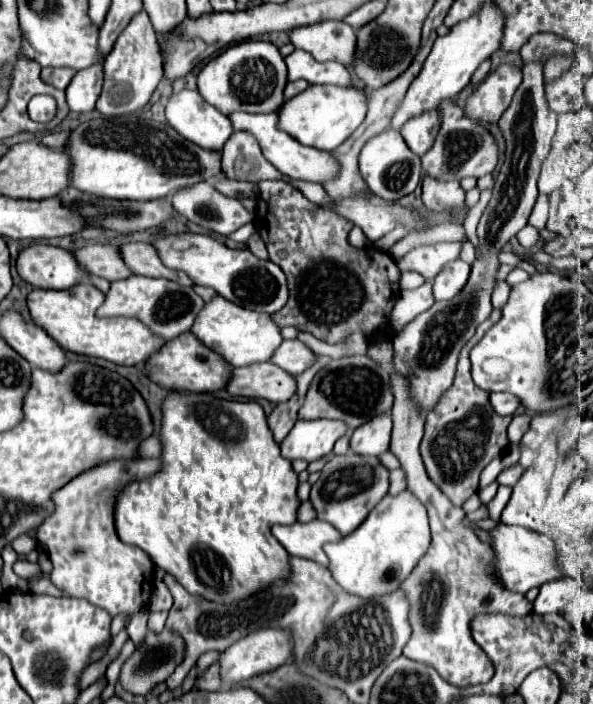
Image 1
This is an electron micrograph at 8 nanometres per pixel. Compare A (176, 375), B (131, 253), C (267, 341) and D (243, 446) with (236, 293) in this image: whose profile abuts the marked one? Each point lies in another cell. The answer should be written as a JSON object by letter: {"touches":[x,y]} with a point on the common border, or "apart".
{"A":"apart","B":{"touches":[168,267]},"C":{"touches":[242,306]},"D":"apart"}

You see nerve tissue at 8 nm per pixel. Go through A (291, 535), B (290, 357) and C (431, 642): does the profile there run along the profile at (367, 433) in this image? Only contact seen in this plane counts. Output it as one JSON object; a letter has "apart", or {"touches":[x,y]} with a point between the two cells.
{"A":"apart","B":"apart","C":{"touches":[391,430]}}

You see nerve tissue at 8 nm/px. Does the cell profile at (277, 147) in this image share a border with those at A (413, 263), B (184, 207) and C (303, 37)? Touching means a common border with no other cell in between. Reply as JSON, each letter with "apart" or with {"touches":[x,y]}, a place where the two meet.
{"A":"apart","B":"apart","C":"apart"}

